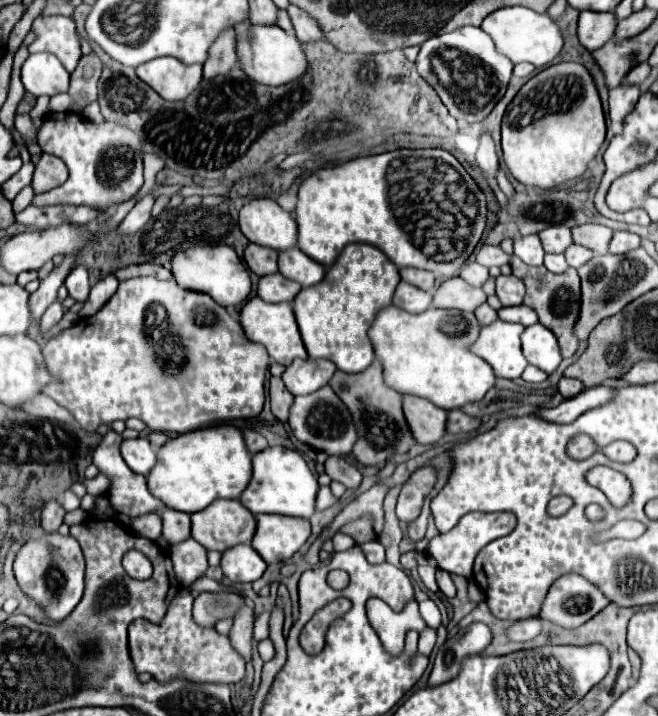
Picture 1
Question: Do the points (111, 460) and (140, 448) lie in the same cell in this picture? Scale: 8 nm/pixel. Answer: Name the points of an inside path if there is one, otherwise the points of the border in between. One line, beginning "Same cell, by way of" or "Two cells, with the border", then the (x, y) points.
Two cells, with the border (123, 439), (120, 452), (124, 462), (130, 467), (130, 470), (146, 477)

